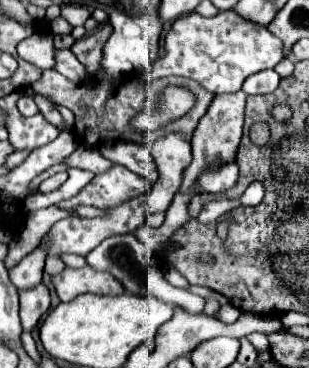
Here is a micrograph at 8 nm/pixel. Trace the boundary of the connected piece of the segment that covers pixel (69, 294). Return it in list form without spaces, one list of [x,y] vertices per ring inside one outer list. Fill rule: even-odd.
[[[89,266],[81,270],[65,268],[61,274],[53,276],[53,284],[61,302],[71,302],[81,294],[101,294],[101,296],[121,296],[125,290],[111,278],[111,274],[103,274],[91,270]]]

